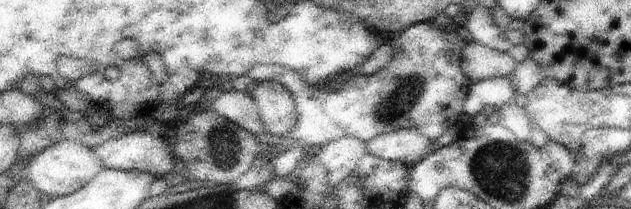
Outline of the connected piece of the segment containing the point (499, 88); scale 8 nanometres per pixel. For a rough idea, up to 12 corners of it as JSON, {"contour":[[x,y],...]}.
{"contour":[[490,77],[472,83],[464,113],[500,107],[517,96],[514,81]]}

